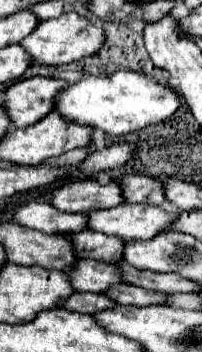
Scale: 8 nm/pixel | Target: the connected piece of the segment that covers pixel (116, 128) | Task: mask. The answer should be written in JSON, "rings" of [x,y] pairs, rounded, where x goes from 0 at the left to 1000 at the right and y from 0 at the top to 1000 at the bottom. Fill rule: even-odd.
{"rings":[[[579,199],[550,222],[470,222],[431,216],[371,239],[351,239],[312,267],[282,273],[272,313],[342,347],[450,358],[510,369],[550,386],[609,386],[668,369],[698,369],[748,352],[787,352],[866,324],[886,307],[886,261],[866,261],[837,239],[787,239],[757,222],[649,205]]]}

